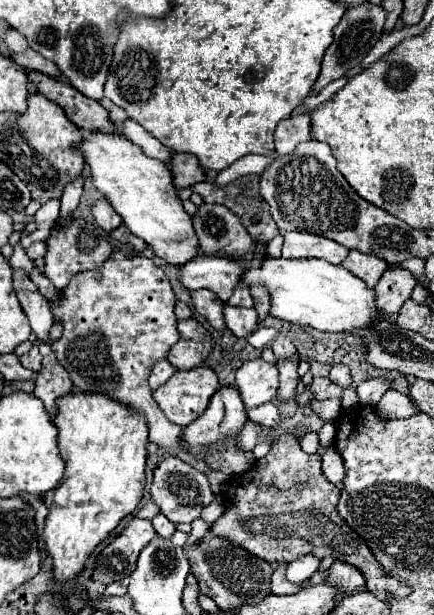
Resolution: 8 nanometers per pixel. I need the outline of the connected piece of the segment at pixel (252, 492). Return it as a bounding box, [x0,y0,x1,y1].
[211,436,413,598]

